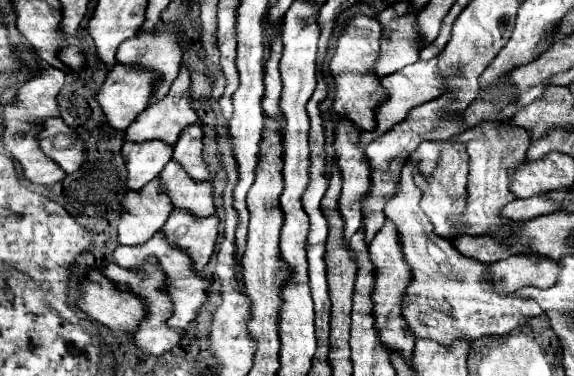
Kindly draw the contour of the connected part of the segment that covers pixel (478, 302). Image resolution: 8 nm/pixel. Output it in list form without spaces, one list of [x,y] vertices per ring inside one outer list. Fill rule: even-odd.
[[[406,163],[402,167],[398,191],[386,205],[386,217],[398,227],[404,259],[414,273],[404,295],[404,319],[416,339],[432,339],[450,345],[454,339],[474,341],[486,335],[508,335],[518,327],[522,317],[542,313],[534,299],[498,295],[488,277],[484,277],[486,265],[464,259],[460,251],[452,247],[450,239],[440,239],[436,231],[432,231],[432,223],[428,223],[428,217],[420,209],[420,199],[422,191],[412,179],[412,165]]]

